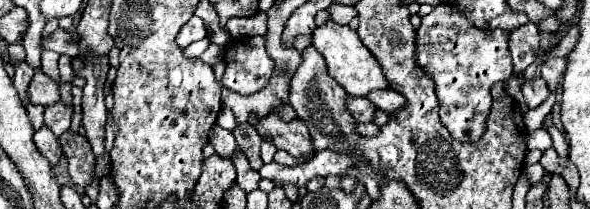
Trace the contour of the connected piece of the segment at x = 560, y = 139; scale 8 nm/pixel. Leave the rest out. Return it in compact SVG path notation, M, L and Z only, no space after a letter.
M543 123L541 127L545 127L545 131L549 131L549 135L553 137L553 147L555 147L555 151L557 151L561 157L567 157L567 155L569 155L569 143L567 143L565 135L563 135L553 123Z

